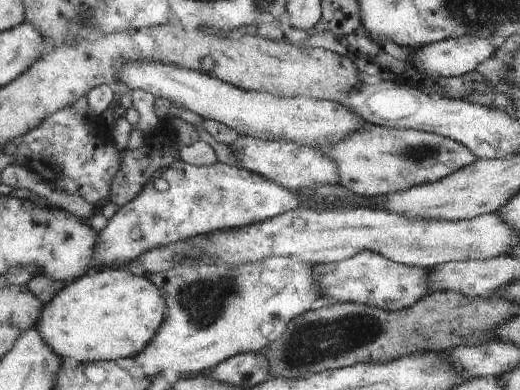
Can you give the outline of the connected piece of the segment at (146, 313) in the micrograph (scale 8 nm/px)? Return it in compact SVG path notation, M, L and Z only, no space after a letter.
M106 268L89 271L66 284L57 297L53 297L48 304L44 304L41 321L37 327L44 336L45 343L48 343L60 357L70 357L82 363L117 361L139 355L152 342L167 314L165 297L161 295L161 289L151 279L143 274L121 268Z

